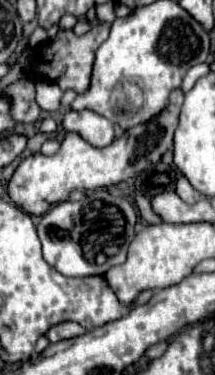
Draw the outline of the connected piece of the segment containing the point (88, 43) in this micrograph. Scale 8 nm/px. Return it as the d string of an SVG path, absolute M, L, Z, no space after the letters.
M97 22L93 26L93 30L83 36L77 36L73 30L59 30L53 40L47 40L47 46L41 44L35 48L35 54L31 54L29 72L37 74L37 78L41 78L41 80L49 80L49 82L65 86L63 90L85 92L89 88L89 80L91 80L95 50L101 42L105 42L107 36L109 36L109 24L105 24L105 22Z

